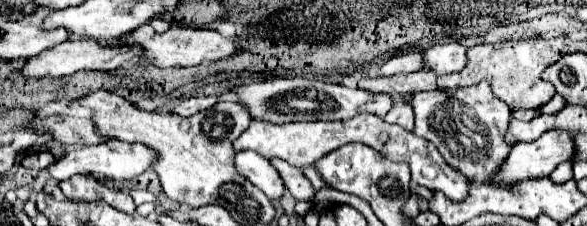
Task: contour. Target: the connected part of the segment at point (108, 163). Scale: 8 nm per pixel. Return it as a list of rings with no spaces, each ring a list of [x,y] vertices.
[[[109,140],[109,142],[99,144],[99,146],[87,146],[87,148],[71,150],[67,156],[55,160],[47,168],[47,172],[55,180],[67,180],[75,174],[95,174],[95,176],[103,176],[103,178],[111,178],[111,180],[131,180],[131,178],[143,174],[145,170],[153,168],[153,158],[157,158],[157,154],[153,154],[149,150],[149,146],[121,142],[121,140]]]

